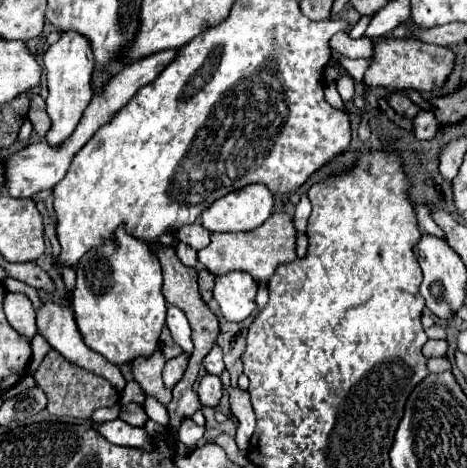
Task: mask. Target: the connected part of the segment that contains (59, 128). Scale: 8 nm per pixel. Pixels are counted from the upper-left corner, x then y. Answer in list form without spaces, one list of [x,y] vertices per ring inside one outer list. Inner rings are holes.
[[[62,33],[62,37],[54,45],[50,45],[50,49],[44,53],[44,65],[48,71],[48,91],[50,91],[46,97],[46,105],[48,115],[52,119],[52,129],[48,131],[46,141],[50,145],[60,145],[76,129],[84,109],[92,99],[94,53],[90,49],[90,41],[86,41],[86,37],[82,37],[80,33]]]

